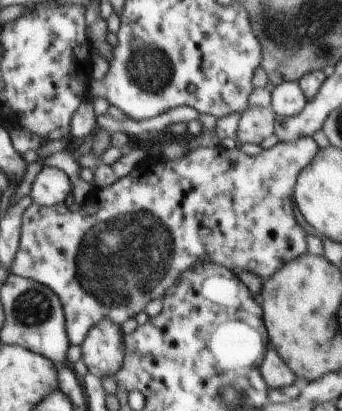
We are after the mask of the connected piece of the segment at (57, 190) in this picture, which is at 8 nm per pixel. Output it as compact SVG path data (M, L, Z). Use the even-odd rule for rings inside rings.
M44 166L36 176L30 196L40 206L53 207L64 203L72 192L73 184L64 171Z

